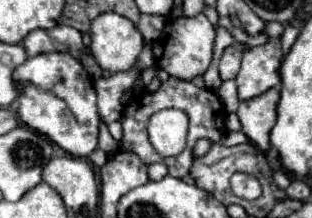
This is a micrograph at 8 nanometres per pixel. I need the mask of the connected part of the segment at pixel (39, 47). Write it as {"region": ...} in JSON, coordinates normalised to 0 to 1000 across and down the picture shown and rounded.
{"region":[[[176,115],[170,133],[112,133],[99,142],[74,188],[74,225],[87,252],[125,252],[125,243],[221,243],[234,252],[266,307],[285,326],[292,353],[317,362],[324,353],[324,307],[285,243],[285,225],[260,188],[260,151],[234,124],[215,115]]]}

